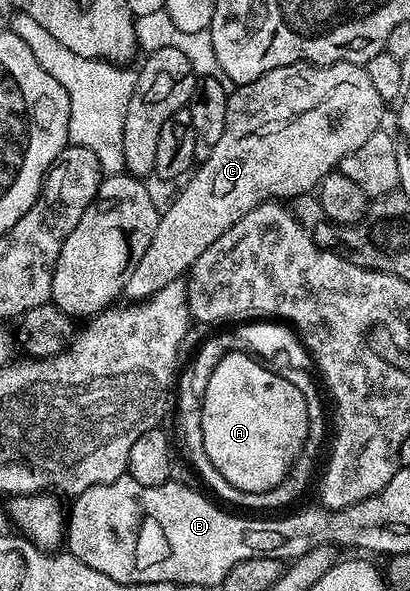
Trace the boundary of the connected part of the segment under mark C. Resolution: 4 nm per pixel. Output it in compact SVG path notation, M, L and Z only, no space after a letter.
M306 62L290 64L281 66L277 70L269 70L269 74L261 74L261 78L257 78L253 82L238 85L234 91L227 97L225 130L221 130L221 138L217 141L217 146L213 146L213 154L209 154L209 158L201 161L198 167L190 173L189 179L186 181L188 184L180 190L179 197L167 209L165 207L162 209L159 225L153 234L153 242L149 242L149 250L145 250L145 254L141 254L141 262L137 262L137 266L133 266L133 274L129 274L122 290L122 295L128 296L126 298L128 301L147 300L153 294L157 294L157 290L165 290L165 286L169 286L169 282L186 277L187 273L191 271L193 262L197 262L197 258L201 258L201 254L205 254L205 250L209 250L209 246L213 246L213 242L217 242L217 238L221 238L221 234L225 234L225 230L229 230L237 222L241 222L241 218L245 214L249 214L249 210L253 210L257 205L266 204L272 198L283 198L279 196L290 198L306 192L314 193L320 182L330 172L338 169L341 158L345 158L345 154L353 154L353 150L357 150L357 146L361 146L369 139L369 134L380 131L379 119L382 118L383 108L385 108L385 102L377 94L373 82L369 82L366 67L357 64L308 64Z

